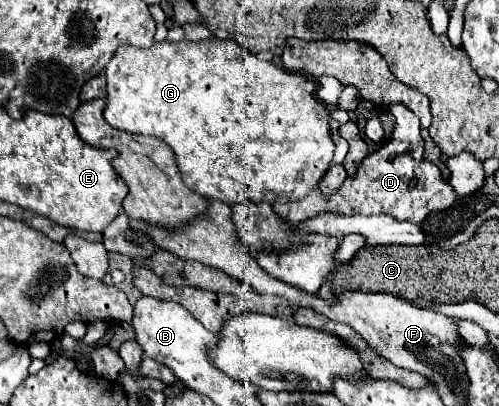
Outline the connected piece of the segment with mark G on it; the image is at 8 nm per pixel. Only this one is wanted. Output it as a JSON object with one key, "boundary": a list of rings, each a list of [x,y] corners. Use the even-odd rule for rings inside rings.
{"boundary":[[[209,39],[207,41],[181,41],[181,43],[171,43],[171,41],[163,41],[163,43],[155,43],[151,49],[135,49],[131,45],[123,45],[117,49],[115,57],[109,61],[107,69],[107,107],[105,107],[105,121],[121,131],[127,133],[135,133],[135,135],[151,135],[151,137],[159,137],[161,141],[165,141],[173,153],[175,153],[175,163],[179,173],[183,175],[183,183],[189,185],[195,193],[207,197],[207,199],[217,199],[223,201],[227,205],[235,205],[235,203],[271,203],[277,199],[303,199],[311,189],[315,189],[321,181],[321,177],[329,171],[331,167],[331,159],[335,153],[335,143],[331,139],[331,131],[329,131],[329,111],[325,105],[321,105],[321,101],[313,95],[317,89],[317,83],[301,73],[287,73],[285,69],[275,67],[271,61],[261,61],[255,55],[249,55],[243,47],[239,47],[235,41],[221,41],[221,39]]]}

